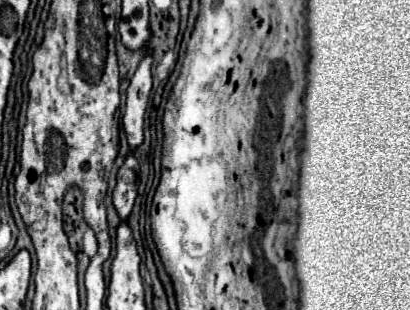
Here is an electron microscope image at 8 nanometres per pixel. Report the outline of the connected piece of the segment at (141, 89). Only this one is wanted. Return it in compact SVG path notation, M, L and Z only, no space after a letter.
M149 51L127 89L127 101L125 101L125 115L123 115L123 129L127 133L127 141L131 147L139 147L143 143L143 123L145 123L145 109L149 103L151 87L153 87L153 53Z

